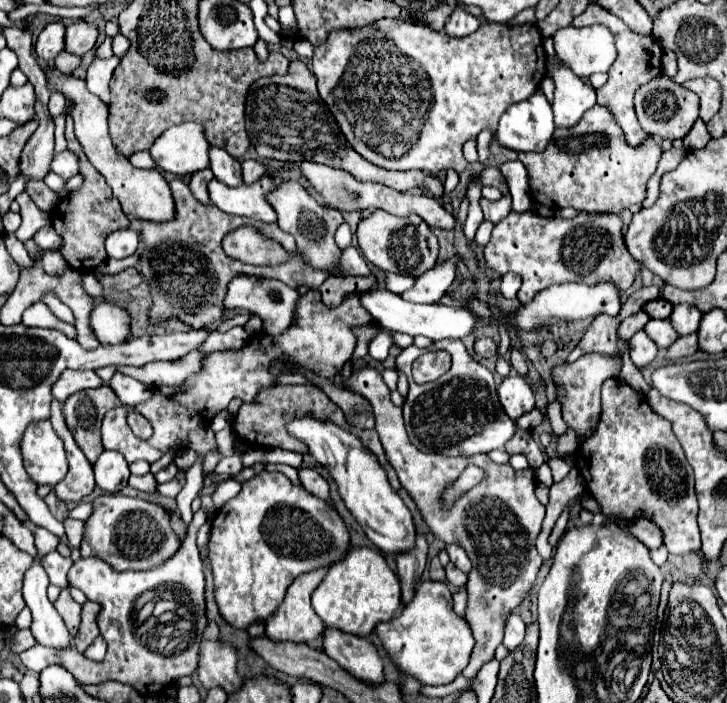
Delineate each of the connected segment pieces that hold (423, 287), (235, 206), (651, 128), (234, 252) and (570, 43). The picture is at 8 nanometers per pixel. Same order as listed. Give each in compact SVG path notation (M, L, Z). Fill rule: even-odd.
M453 256L445 264L435 266L429 272L421 274L417 278L417 284L411 290L403 292L401 298L409 300L409 302L425 304L439 302L441 296L447 292L449 284L453 282L453 278L455 278L455 264L457 264L457 260L459 260L459 256Z
M261 176L253 184L243 182L241 186L227 186L219 180L209 182L209 196L211 202L227 212L237 216L249 216L263 222L275 222L277 212L271 208L267 196L277 188L275 176Z
M659 74L651 82L637 88L635 110L637 110L639 124L647 134L675 140L675 138L683 138L691 130L693 122L697 120L697 116L699 116L699 96L695 96L695 92L687 90L685 86L673 82L667 74Z
M241 226L239 230L227 232L223 238L223 250L227 256L241 260L245 264L283 264L285 260L293 258L281 244L263 236L253 226Z
M567 26L553 36L557 56L579 76L607 72L617 58L615 40L605 26Z

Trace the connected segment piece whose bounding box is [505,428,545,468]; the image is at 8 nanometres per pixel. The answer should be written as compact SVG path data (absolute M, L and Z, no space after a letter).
M519 428L517 434L513 436L513 440L509 440L505 444L505 450L507 450L507 454L523 454L531 468L539 468L545 462L541 448L535 444L531 432L523 430L523 428Z

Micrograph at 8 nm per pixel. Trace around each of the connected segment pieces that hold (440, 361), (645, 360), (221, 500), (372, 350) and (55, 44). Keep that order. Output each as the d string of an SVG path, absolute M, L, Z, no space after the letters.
M433 352L433 354L435 354L435 358L429 358L429 354L427 354L427 356L419 356L413 362L413 380L415 382L419 382L419 384L433 382L449 370L451 356L447 352Z
M637 332L631 340L629 340L629 356L633 360L633 364L641 370L645 366L649 366L655 356L657 356L657 346L653 344L653 340L649 336L645 336L645 332Z
M227 480L227 482L221 482L217 492L213 494L213 502L215 502L215 508L221 508L227 500L231 500L237 492L241 490L241 484L237 480Z
M389 330L377 332L377 336L369 342L369 356L383 362L389 356L389 350L393 346L393 334Z
M61 22L47 24L35 42L37 58L51 62L63 50L63 40L65 40L65 26Z

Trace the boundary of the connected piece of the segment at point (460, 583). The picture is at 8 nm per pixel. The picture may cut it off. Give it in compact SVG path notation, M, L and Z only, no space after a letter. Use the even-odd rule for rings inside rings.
M451 562L445 566L445 574L447 574L447 582L455 588L463 588L467 582L467 574L461 572L459 568L455 568Z

